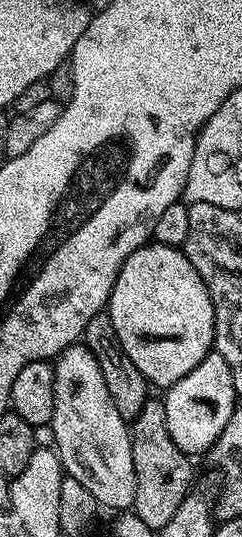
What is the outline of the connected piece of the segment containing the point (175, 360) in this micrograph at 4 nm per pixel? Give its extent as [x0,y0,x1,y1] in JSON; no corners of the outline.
[105,242,215,390]

